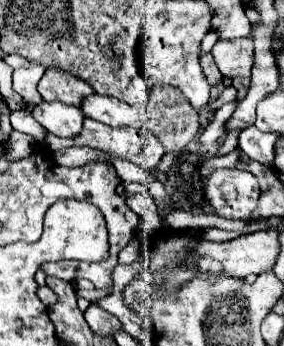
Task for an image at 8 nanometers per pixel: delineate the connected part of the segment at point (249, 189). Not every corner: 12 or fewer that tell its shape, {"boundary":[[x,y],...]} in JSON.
{"boundary":[[217,169],[205,199],[219,217],[247,219],[259,199],[257,177]]}

